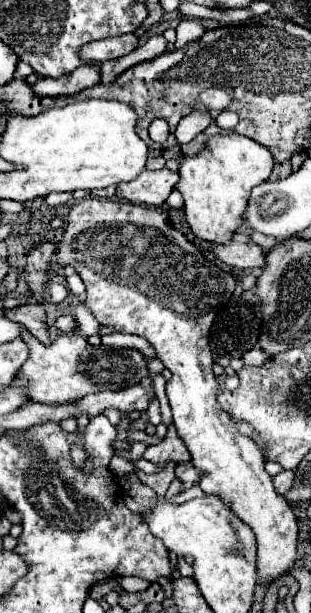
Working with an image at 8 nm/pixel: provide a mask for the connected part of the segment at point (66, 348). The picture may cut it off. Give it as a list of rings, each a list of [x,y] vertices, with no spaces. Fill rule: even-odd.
[[[22,330],[22,338],[30,348],[30,358],[18,372],[20,378],[28,380],[28,394],[34,402],[42,404],[64,404],[80,400],[100,390],[120,390],[138,384],[148,376],[144,356],[134,348],[108,348],[90,346],[80,334],[64,334],[50,346],[40,344],[30,332]]]

